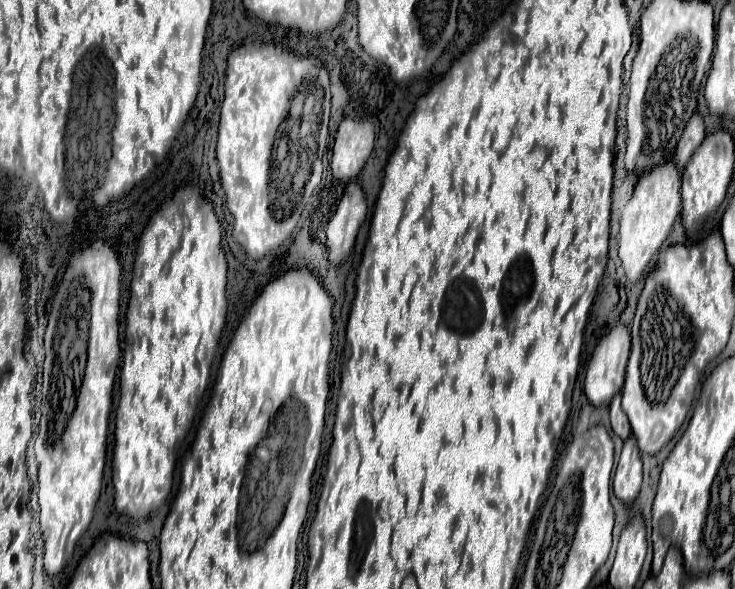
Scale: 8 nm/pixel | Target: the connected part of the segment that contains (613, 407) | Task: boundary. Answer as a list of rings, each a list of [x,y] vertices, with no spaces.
[[[620,392],[612,398],[612,404],[610,404],[610,426],[612,426],[612,432],[616,436],[620,436],[622,440],[626,440],[630,436],[630,424],[628,424],[626,414],[620,408],[620,398],[622,398]]]

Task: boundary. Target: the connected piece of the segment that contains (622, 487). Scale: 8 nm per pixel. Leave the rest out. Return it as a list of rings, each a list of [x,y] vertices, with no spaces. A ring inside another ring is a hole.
[[[630,436],[624,442],[618,466],[616,466],[616,474],[614,474],[614,494],[616,498],[620,498],[626,504],[632,504],[634,498],[640,492],[640,484],[642,484],[642,460],[638,454],[638,446],[636,446],[636,438]]]

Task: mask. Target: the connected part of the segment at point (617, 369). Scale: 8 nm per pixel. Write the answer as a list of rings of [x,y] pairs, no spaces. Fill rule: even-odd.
[[[616,324],[594,348],[586,368],[584,394],[594,406],[608,406],[610,398],[622,388],[630,354],[630,330]]]

